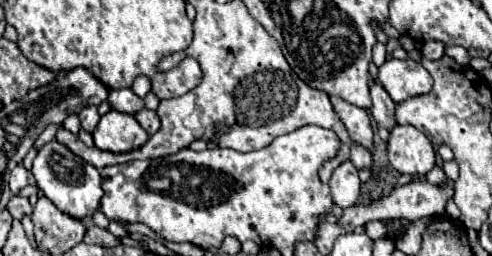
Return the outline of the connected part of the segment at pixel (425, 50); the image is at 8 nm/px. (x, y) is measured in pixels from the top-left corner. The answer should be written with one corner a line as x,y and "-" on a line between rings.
430,41
423,44
421,53
427,59
438,60
444,55
445,49
442,42

